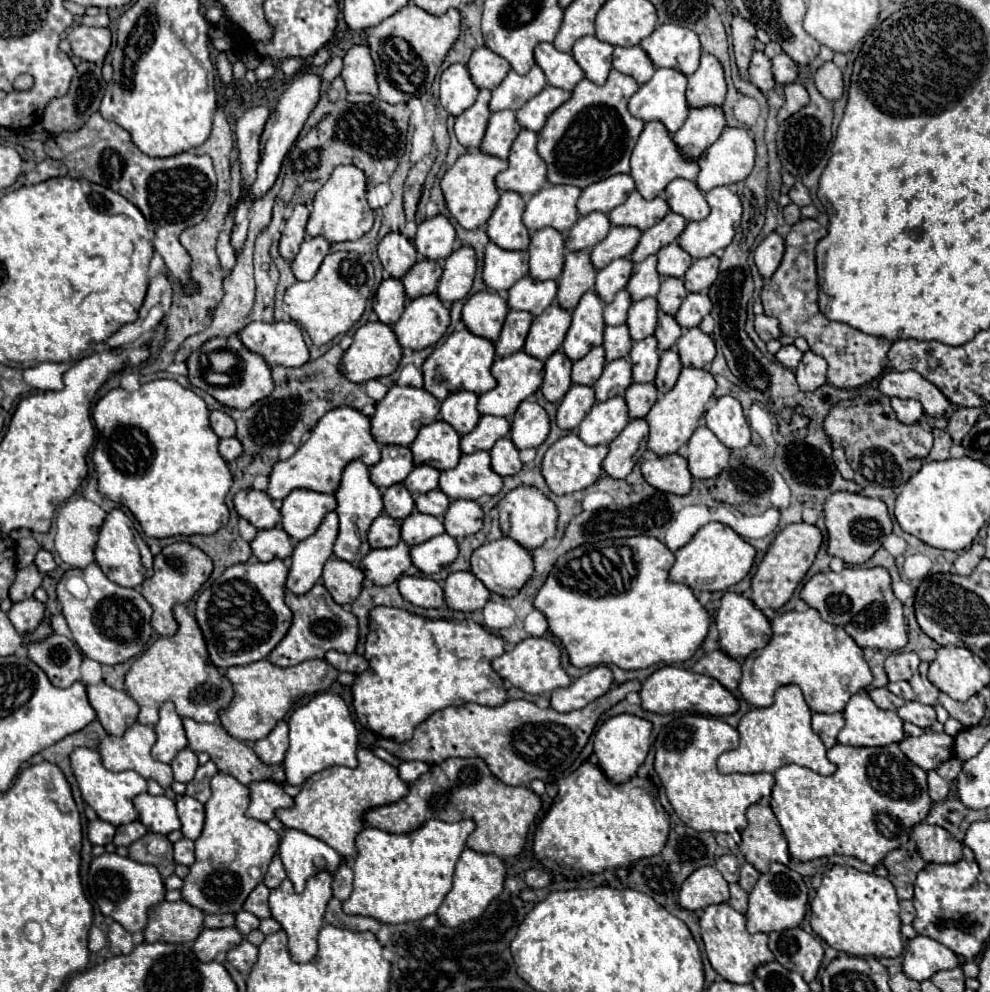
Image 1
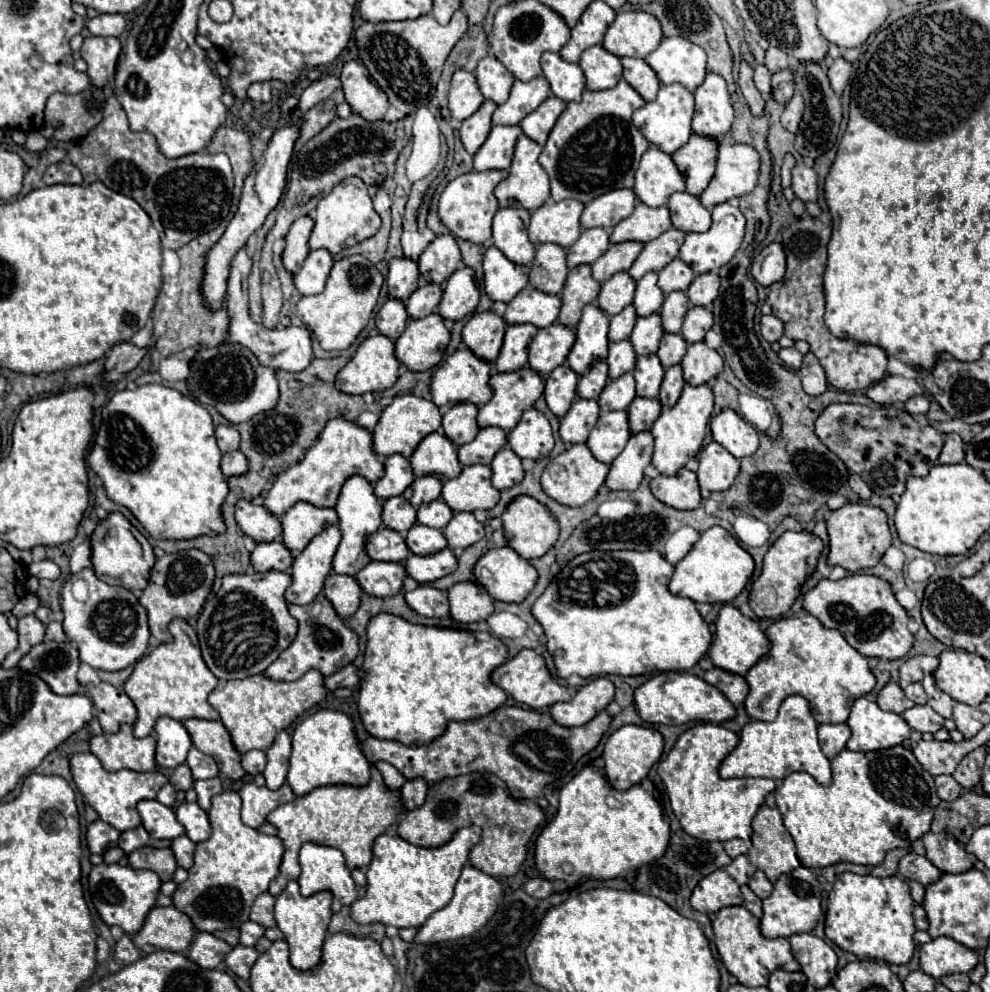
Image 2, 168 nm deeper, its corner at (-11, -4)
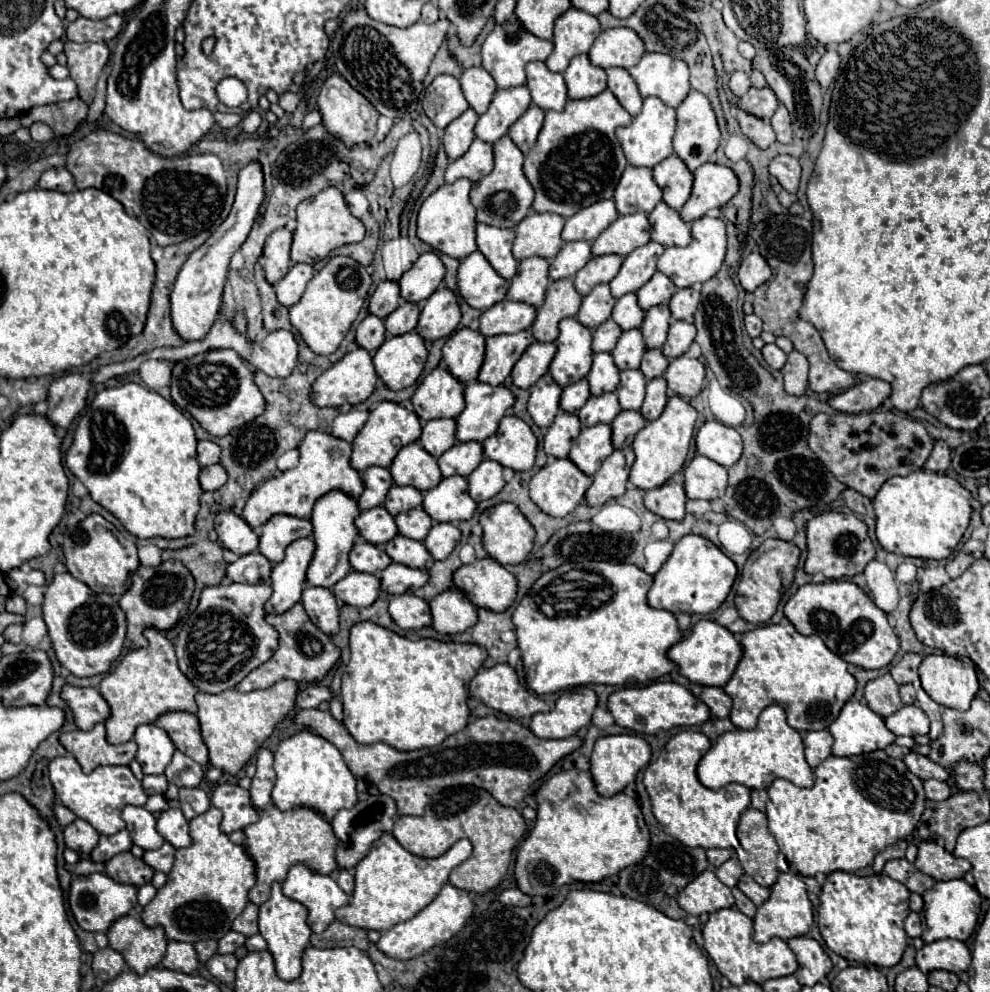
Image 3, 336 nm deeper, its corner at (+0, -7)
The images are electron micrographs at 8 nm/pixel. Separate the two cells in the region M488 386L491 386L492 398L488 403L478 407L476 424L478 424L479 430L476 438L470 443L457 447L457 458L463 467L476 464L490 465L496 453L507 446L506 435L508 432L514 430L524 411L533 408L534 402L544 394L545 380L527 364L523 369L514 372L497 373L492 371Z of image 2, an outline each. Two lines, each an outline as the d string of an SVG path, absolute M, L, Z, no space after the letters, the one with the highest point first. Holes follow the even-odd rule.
M527 364L523 369L514 372L497 373L492 371L488 386L491 386L492 398L488 403L478 407L476 424L479 429L499 427L508 434L519 423L524 411L533 408L534 402L544 394L545 380L543 376L536 373L536 370L530 369Z
M499 427L479 429L476 438L470 443L457 447L460 465L490 465L496 453L507 446L506 432Z

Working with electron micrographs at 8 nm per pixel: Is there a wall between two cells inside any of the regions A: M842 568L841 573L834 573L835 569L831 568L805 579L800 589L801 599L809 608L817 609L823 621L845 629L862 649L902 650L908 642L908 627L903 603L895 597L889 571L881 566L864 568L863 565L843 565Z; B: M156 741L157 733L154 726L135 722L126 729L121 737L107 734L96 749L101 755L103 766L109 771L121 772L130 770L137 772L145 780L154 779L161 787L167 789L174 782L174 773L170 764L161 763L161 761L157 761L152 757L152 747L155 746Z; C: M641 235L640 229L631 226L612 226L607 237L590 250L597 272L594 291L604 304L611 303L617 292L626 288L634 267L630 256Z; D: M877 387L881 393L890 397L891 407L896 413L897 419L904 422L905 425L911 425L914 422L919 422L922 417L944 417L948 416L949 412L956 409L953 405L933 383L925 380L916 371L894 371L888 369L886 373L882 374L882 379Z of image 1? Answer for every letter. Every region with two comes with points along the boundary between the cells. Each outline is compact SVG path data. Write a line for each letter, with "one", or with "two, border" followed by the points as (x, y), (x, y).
A: one
B: one
C: two, border (629, 258), (627, 256), (615, 258), (596, 271)
D: two, border (890, 398), (914, 398), (922, 407), (924, 415)

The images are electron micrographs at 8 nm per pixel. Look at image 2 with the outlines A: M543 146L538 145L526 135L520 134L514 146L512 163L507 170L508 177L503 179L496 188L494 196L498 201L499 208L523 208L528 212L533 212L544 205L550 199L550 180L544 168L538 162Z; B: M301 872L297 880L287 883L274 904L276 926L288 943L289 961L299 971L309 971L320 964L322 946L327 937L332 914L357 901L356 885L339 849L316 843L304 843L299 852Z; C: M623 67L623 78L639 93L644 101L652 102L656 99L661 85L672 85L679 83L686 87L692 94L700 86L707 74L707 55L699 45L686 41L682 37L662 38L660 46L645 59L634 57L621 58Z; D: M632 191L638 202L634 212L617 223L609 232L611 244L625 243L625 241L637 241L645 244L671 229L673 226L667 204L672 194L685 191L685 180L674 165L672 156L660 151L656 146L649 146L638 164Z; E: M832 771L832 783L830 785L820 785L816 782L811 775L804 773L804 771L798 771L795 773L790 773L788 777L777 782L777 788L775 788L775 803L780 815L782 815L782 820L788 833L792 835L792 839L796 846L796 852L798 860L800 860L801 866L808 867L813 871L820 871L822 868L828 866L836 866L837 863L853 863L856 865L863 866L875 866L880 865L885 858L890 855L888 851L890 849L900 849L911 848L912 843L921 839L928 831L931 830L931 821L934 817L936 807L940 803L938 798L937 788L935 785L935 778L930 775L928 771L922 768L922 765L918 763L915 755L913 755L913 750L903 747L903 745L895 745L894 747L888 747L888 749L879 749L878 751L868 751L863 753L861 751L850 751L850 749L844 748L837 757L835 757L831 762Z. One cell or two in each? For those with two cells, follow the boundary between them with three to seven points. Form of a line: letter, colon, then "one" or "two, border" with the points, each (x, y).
A: one
B: two, border (297, 880), (299, 891), (304, 896), (326, 890), (332, 896), (332, 913)
C: two, border (644, 59), (653, 72), (661, 84)
D: two, border (638, 201), (654, 207), (666, 206)
E: one

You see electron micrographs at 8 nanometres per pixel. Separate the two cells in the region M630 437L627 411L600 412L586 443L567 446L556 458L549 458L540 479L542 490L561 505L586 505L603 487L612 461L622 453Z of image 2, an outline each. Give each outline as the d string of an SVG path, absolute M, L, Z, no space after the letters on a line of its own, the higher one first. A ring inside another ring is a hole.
M627 411L600 412L585 444L597 461L611 466L630 437Z
M585 443L567 446L556 458L549 458L549 463L542 472L540 484L544 493L552 500L568 507L586 505L603 487L610 466L597 461Z

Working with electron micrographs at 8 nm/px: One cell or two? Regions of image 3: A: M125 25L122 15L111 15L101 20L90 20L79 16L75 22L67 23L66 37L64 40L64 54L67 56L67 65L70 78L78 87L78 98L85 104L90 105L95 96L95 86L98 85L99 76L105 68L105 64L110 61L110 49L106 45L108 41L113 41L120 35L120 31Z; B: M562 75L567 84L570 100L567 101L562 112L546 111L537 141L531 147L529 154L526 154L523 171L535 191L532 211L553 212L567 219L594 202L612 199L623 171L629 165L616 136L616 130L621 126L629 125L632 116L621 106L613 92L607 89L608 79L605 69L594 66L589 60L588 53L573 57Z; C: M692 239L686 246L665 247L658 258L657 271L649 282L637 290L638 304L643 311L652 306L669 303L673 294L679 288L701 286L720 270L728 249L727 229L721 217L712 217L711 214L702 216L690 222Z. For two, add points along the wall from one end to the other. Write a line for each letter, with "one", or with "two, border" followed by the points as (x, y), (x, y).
A: two, border (65, 40), (77, 42), (103, 41), (105, 43)
B: two, border (606, 89), (589, 97), (570, 99)
C: two, border (658, 271), (662, 271), (677, 289)

